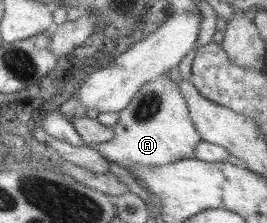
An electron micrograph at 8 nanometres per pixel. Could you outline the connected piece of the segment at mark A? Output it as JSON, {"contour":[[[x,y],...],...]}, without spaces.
{"contour":[[[168,74],[142,84],[131,102],[118,114],[111,130],[112,139],[95,147],[95,152],[106,161],[128,170],[136,166],[149,168],[191,159],[194,146],[200,142],[178,86],[168,78]]]}

